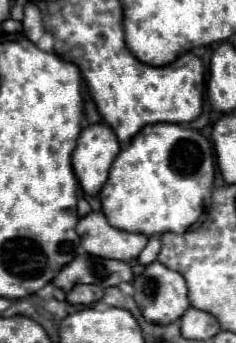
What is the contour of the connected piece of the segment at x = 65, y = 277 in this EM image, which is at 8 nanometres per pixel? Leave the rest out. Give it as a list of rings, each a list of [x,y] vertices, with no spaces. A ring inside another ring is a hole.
[[[81,254],[71,264],[67,264],[67,272],[63,268],[53,278],[53,284],[69,292],[75,284],[97,284],[101,288],[109,288],[131,280],[133,280],[133,272],[127,262]]]

